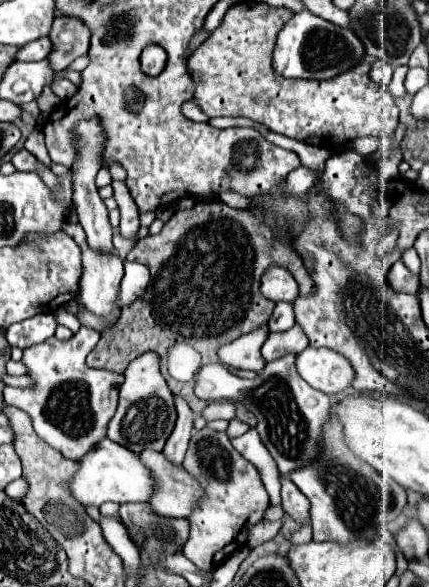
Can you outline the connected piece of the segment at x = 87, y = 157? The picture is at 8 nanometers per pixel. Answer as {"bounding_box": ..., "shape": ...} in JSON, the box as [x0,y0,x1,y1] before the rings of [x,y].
{"bounding_box":[72,118,112,252],"shape":[[[96,118],[90,120],[82,120],[76,126],[78,132],[78,160],[72,168],[74,172],[74,206],[78,212],[78,220],[84,226],[84,232],[88,236],[88,244],[96,250],[102,252],[112,252],[112,226],[108,220],[108,210],[102,202],[102,198],[98,196],[98,188],[94,186],[94,176],[102,166],[102,148],[104,148],[104,134],[102,134],[102,126],[98,124]]]}

